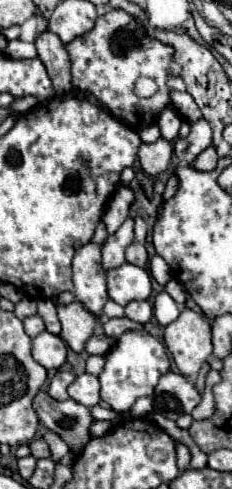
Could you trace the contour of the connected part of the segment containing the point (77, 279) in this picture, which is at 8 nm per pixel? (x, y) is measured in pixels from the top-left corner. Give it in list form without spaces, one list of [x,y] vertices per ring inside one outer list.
[[[89,241],[77,249],[73,257],[73,285],[75,299],[81,301],[97,317],[107,301],[105,269],[101,267],[101,245]]]

